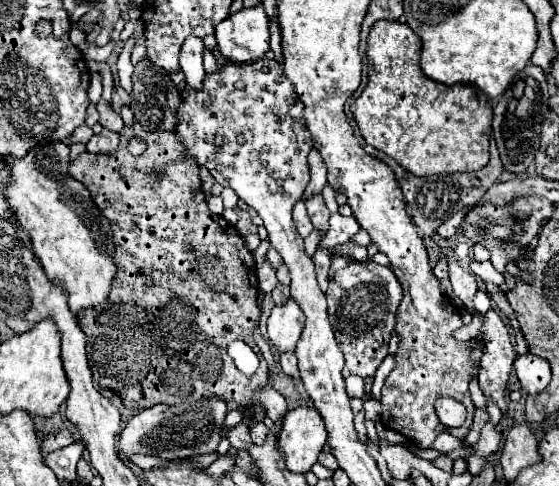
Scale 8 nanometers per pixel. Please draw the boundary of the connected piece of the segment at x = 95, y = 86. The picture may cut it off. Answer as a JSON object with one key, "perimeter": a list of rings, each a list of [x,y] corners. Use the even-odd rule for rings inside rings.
{"perimeter":[[[98,73],[90,74],[90,85],[88,88],[88,98],[90,103],[96,104],[102,95],[102,78]]]}

